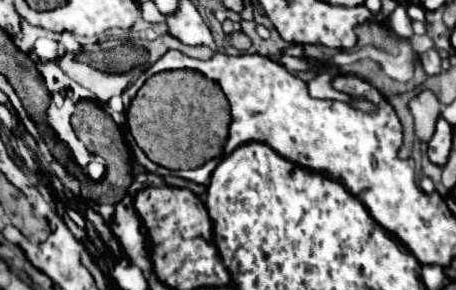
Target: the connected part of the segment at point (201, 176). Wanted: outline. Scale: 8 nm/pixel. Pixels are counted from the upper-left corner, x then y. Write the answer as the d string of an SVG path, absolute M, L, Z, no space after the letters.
M220 157L215 158L199 167L199 169L170 171L169 174L189 179L189 181L195 181L195 183L207 183L220 161Z

